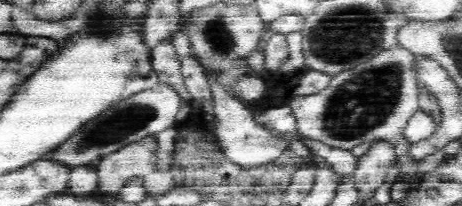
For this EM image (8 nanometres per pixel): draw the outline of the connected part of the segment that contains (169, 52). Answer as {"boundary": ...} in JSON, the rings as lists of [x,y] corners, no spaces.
{"boundary":[[[160,42],[150,56],[151,66],[158,74],[160,83],[174,90],[180,96],[180,101],[191,103],[194,97],[186,87],[180,56],[173,42]]]}

